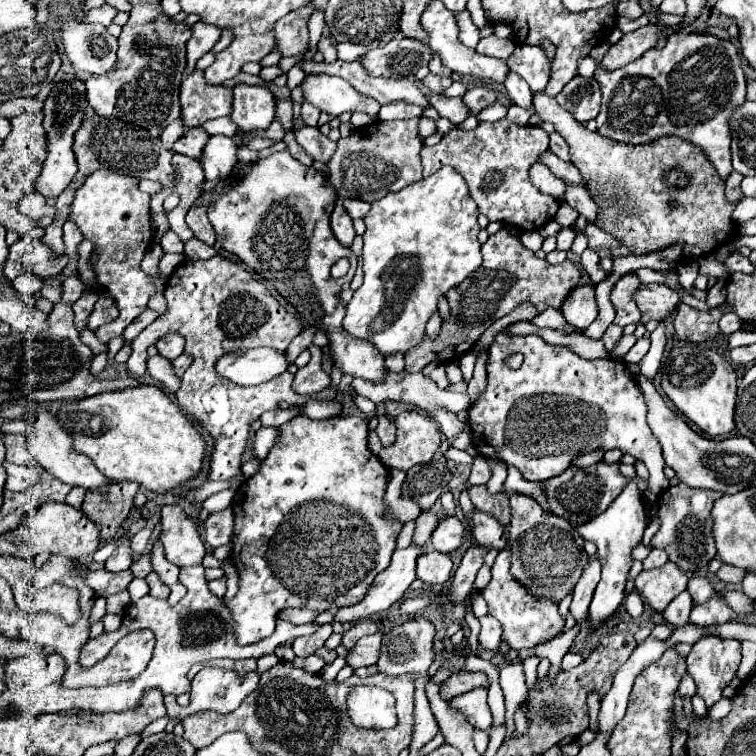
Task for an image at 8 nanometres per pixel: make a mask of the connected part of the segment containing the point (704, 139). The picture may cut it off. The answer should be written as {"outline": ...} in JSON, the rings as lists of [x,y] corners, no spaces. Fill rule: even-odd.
{"outline":[[[676,32],[668,38],[664,48],[650,48],[638,60],[628,66],[616,70],[600,70],[594,72],[596,80],[602,88],[602,110],[596,116],[598,132],[606,138],[624,144],[648,144],[662,136],[678,136],[698,148],[702,148],[704,156],[716,168],[718,176],[726,180],[732,172],[730,164],[730,118],[736,112],[736,106],[746,102],[746,78],[742,70],[742,62],[736,46],[730,40],[722,40],[708,34],[696,32]]]}

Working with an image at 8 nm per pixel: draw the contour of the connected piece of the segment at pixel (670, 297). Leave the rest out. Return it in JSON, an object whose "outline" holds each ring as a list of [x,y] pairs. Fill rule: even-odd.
{"outline":[[[648,284],[636,292],[636,304],[642,312],[644,324],[674,314],[678,302],[680,302],[678,292],[668,288],[666,284]]]}

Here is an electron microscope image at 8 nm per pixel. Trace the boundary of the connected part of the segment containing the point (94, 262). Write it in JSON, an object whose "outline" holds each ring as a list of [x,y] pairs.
{"outline":[[[100,168],[94,174],[90,174],[88,180],[76,190],[74,200],[72,200],[70,220],[74,220],[78,224],[78,228],[82,230],[84,238],[88,238],[94,244],[94,252],[90,256],[90,266],[92,266],[92,270],[96,274],[96,282],[102,288],[102,292],[108,294],[116,302],[116,306],[120,310],[120,316],[114,322],[108,322],[108,324],[100,326],[94,332],[96,338],[102,344],[108,344],[114,336],[122,336],[124,328],[146,310],[150,294],[154,294],[160,288],[164,288],[164,284],[166,284],[166,278],[154,280],[154,278],[146,276],[140,270],[140,262],[142,262],[148,246],[152,244],[152,236],[154,236],[152,226],[150,226],[150,206],[148,206],[148,202],[150,202],[150,196],[138,190],[138,180],[136,178],[118,174],[116,170],[108,170],[108,168]]]}

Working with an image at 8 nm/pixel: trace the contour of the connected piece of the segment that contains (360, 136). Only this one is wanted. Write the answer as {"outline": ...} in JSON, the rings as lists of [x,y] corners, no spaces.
{"outline":[[[418,118],[378,120],[354,130],[348,138],[340,138],[336,154],[328,162],[328,184],[334,186],[342,198],[376,202],[388,192],[398,192],[400,188],[422,180],[422,140],[418,136],[418,122]]]}

